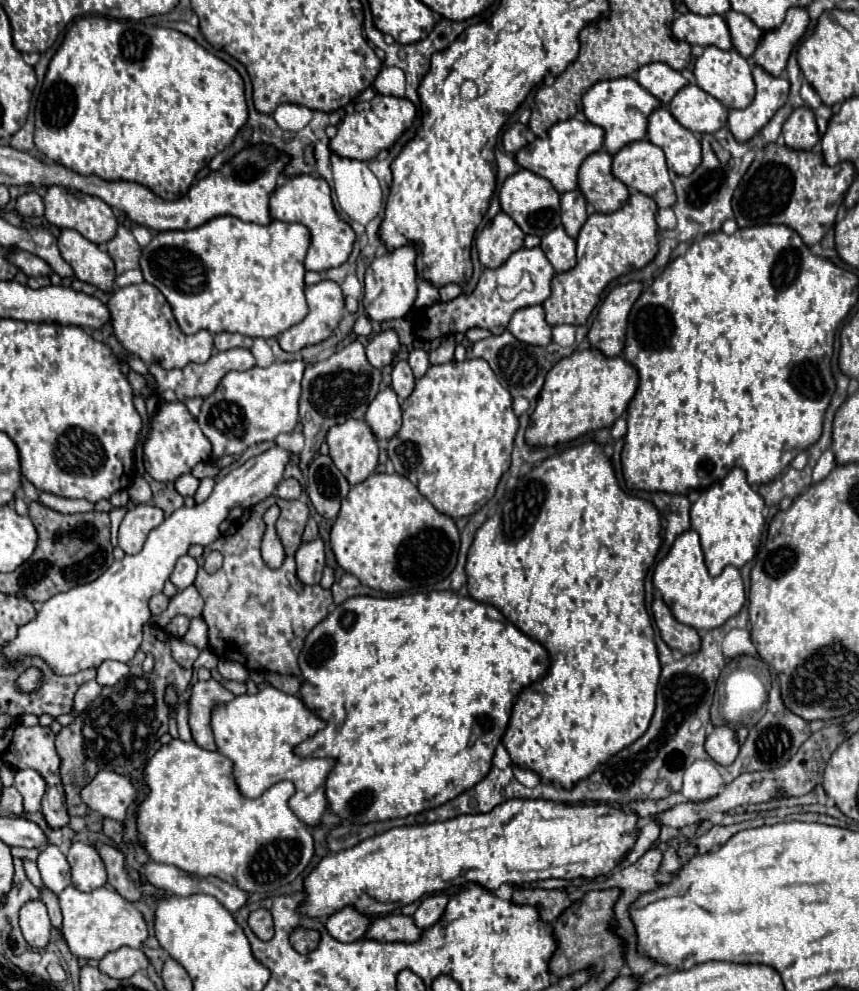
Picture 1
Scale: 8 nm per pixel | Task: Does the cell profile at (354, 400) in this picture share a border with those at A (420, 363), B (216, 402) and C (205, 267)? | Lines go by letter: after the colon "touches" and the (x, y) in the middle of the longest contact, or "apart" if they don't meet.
A: apart
B: touches (301, 393)
C: apart

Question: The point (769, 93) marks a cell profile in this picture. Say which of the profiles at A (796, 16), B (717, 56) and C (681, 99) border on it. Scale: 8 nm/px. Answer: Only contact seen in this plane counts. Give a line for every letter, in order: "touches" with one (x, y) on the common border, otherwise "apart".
A: touches (766, 70)
B: touches (754, 93)
C: touches (727, 118)

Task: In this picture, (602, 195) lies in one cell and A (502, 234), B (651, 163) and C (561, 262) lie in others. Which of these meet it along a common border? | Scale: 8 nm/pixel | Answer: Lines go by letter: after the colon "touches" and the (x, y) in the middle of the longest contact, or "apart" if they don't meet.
A: apart
B: touches (616, 176)
C: apart

